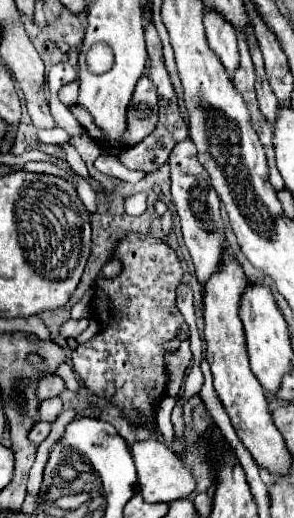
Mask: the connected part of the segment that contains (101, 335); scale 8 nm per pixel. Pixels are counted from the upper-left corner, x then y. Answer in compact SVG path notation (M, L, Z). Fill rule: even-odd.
M144 234L122 238L112 258L120 260L122 270L114 278L96 280L92 306L98 314L100 332L72 352L74 372L94 396L114 404L132 426L156 430L156 412L170 382L166 356L176 354L166 350L164 344L174 340L184 324L176 304L176 290L182 284L184 270L174 248Z

